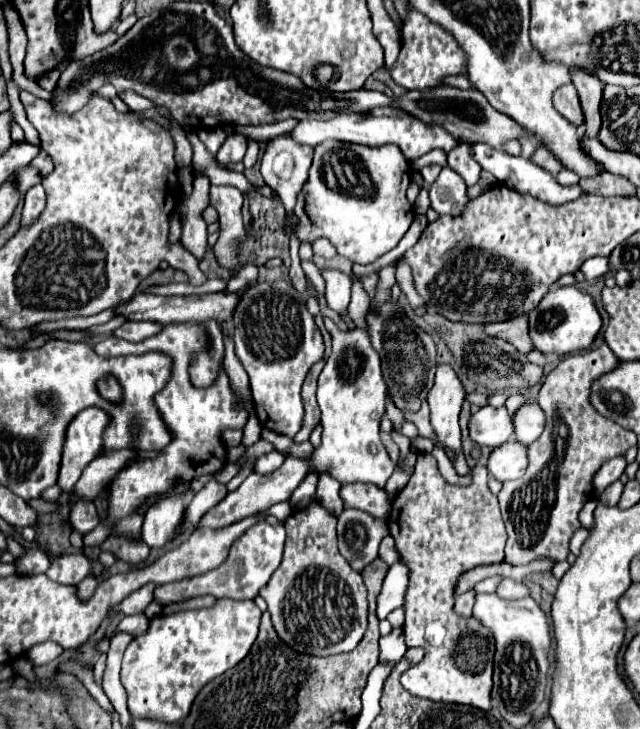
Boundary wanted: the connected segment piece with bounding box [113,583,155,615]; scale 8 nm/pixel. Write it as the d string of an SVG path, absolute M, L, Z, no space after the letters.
M149 583L137 591L133 591L131 595L127 595L113 611L121 611L123 615L135 615L135 613L143 613L145 607L153 601L153 589L155 585Z

